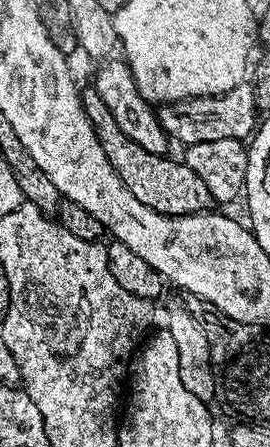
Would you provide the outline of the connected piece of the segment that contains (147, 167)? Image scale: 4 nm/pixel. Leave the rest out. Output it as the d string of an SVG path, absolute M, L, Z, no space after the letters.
M88 88L86 91L83 89L80 97L84 112L96 132L96 140L100 140L104 156L108 156L108 164L112 164L124 188L128 188L128 192L132 192L132 196L136 196L140 204L148 204L148 208L170 216L201 214L209 207L206 205L211 205L212 199L204 180L196 176L196 172L192 172L192 168L188 168L185 161L178 159L177 162L173 156L146 152L144 148L140 148L140 145L133 143L120 130L116 124L116 117L112 116L107 104L104 104L104 100L94 88Z

